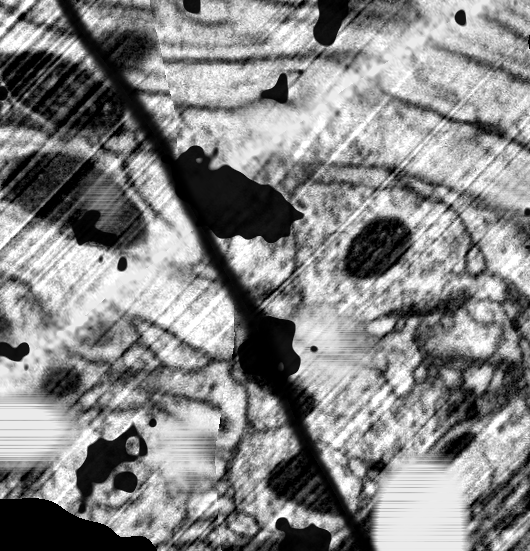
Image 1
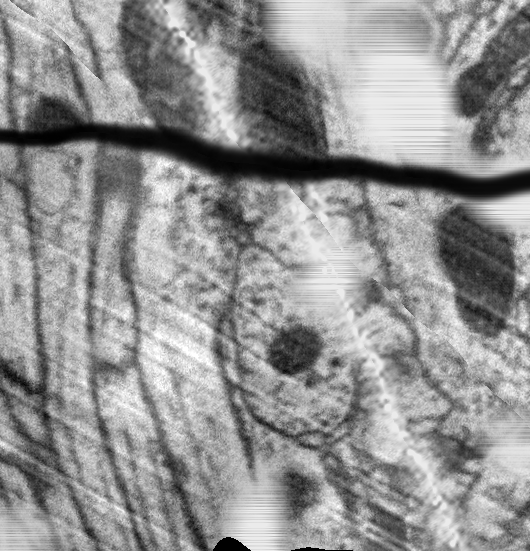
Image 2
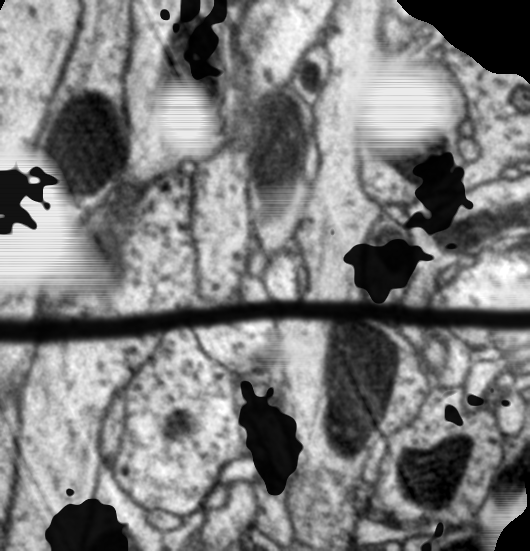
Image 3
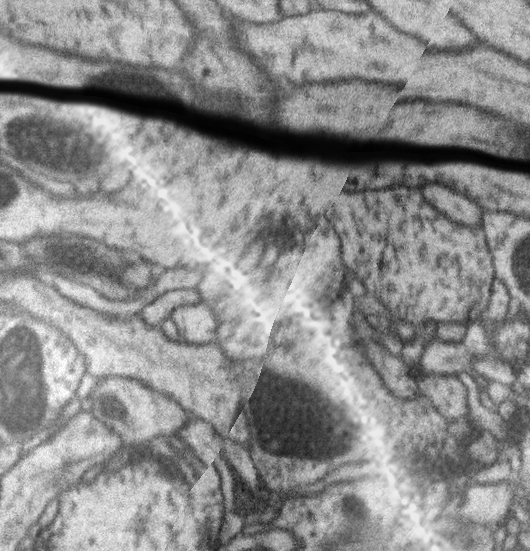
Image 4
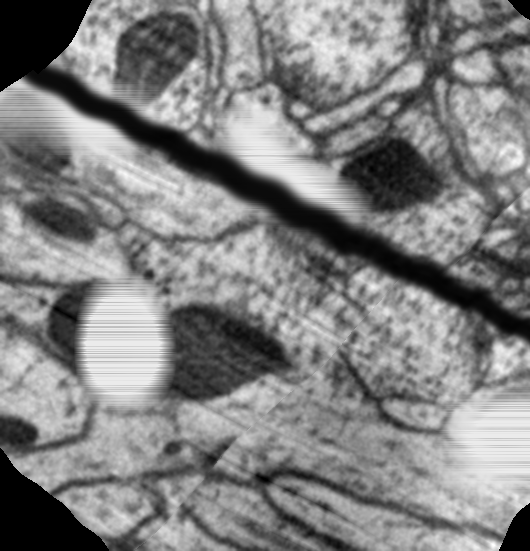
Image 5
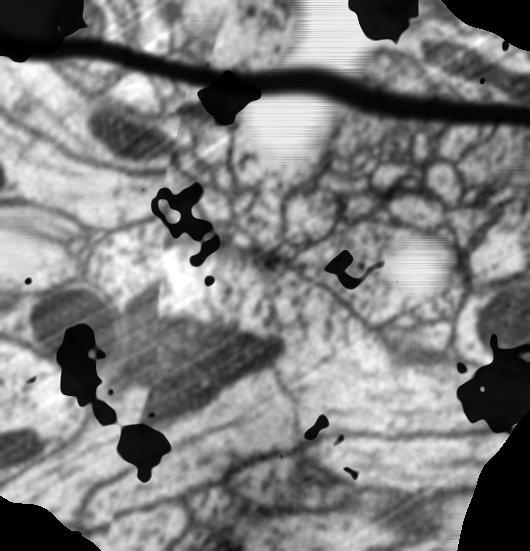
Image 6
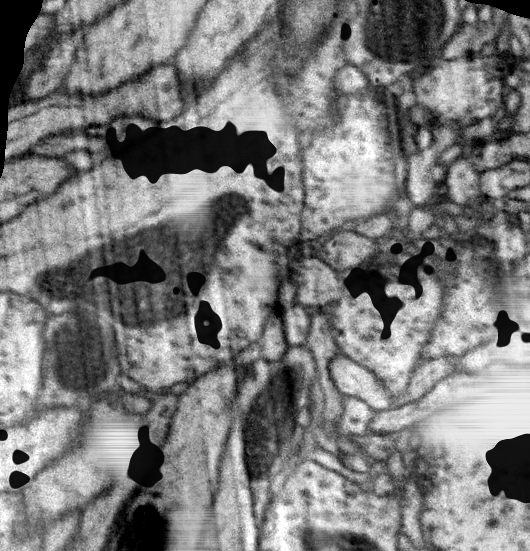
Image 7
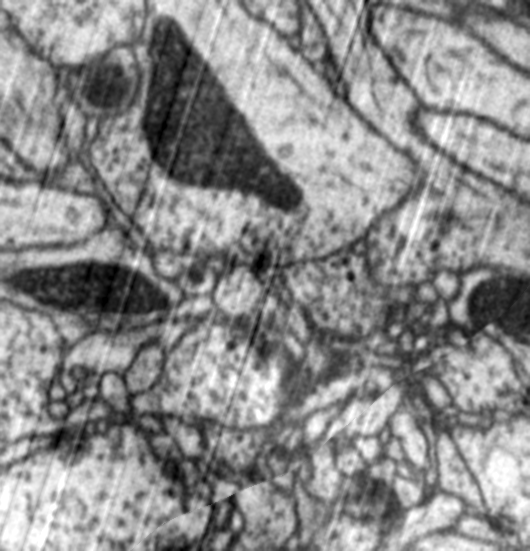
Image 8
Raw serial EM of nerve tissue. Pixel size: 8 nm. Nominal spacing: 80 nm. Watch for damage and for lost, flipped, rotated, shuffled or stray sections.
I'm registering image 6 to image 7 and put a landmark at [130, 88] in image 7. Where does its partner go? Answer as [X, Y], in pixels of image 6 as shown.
[299, 504]

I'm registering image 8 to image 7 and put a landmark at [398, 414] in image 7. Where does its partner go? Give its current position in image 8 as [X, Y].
[130, 409]

